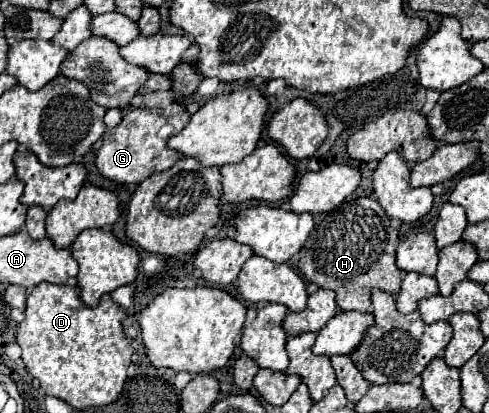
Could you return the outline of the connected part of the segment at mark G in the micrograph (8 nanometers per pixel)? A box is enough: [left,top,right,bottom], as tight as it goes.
[95,103,189,185]

